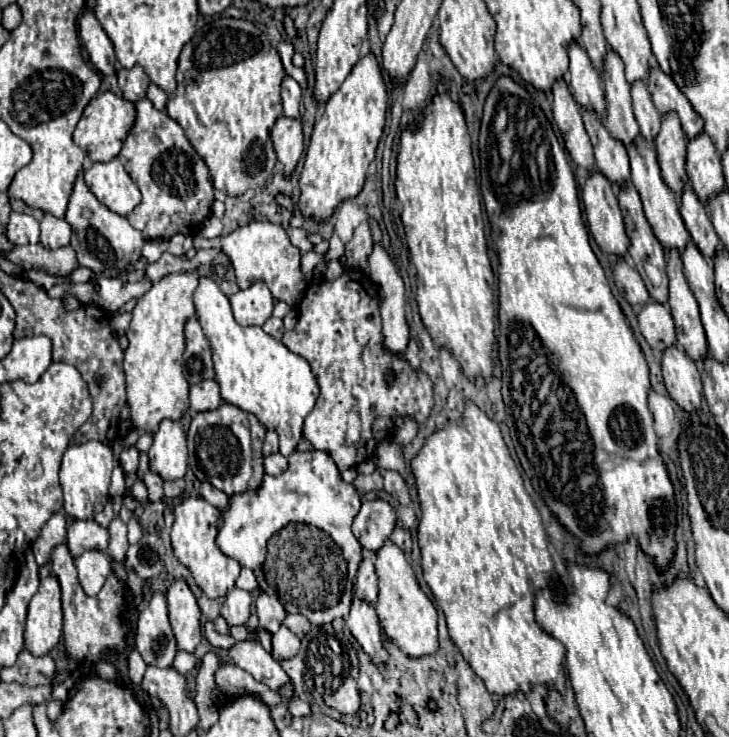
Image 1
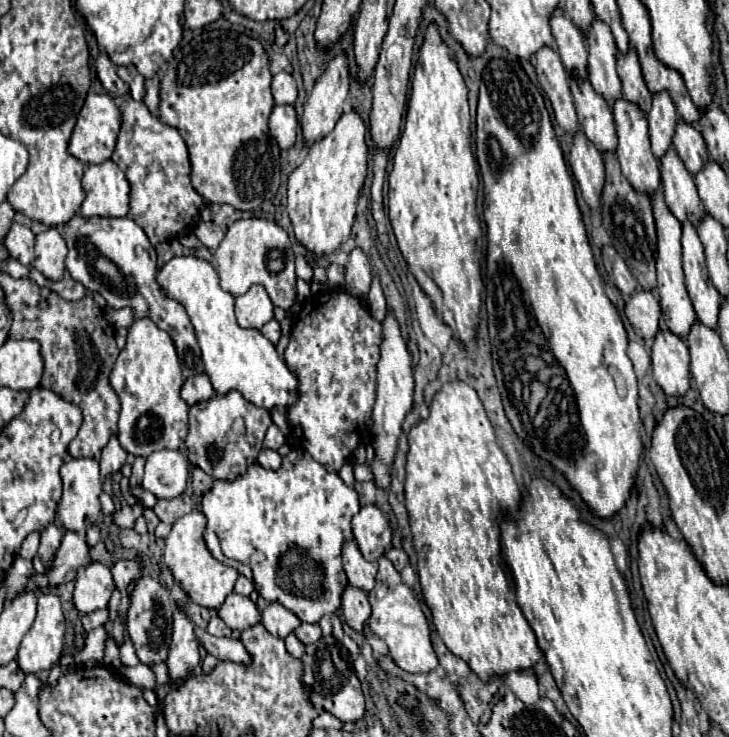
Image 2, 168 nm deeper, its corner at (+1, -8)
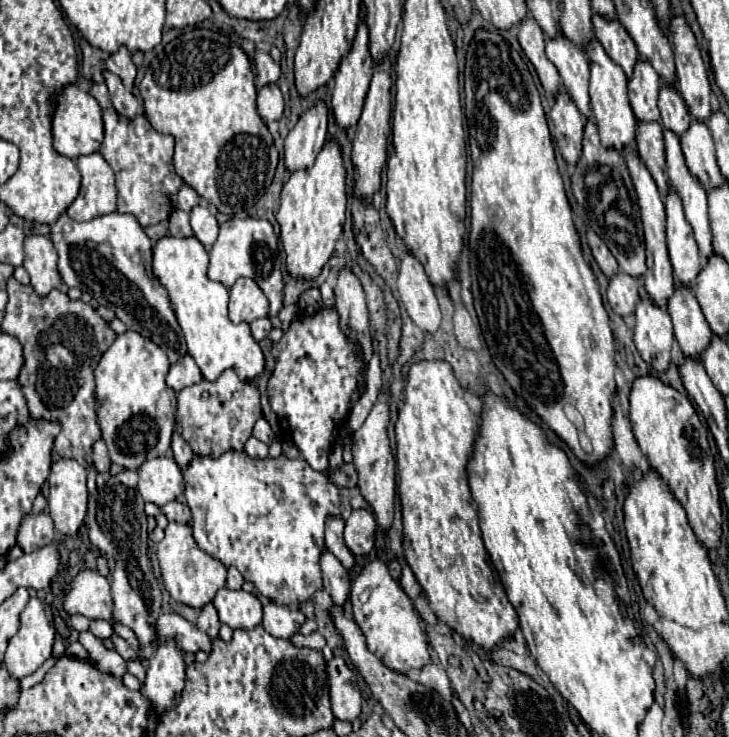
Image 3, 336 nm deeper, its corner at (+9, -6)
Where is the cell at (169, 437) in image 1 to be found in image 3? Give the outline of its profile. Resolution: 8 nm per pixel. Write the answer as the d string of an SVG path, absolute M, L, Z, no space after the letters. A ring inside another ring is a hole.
M157 457L145 461L139 467L139 485L141 497L155 505L165 505L183 495L183 475L175 459Z

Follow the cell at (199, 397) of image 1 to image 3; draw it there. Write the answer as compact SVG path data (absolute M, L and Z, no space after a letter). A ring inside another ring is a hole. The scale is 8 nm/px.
M183 355L177 363L171 365L169 373L167 373L167 385L179 393L185 385L193 385L193 381L201 381L201 371L195 365L191 355Z

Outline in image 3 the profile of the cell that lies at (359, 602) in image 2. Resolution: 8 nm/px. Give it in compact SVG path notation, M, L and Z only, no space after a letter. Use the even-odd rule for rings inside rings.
M323 549L321 553L321 573L323 573L323 587L325 591L331 593L333 603L343 605L351 589L351 579L347 569L329 549Z

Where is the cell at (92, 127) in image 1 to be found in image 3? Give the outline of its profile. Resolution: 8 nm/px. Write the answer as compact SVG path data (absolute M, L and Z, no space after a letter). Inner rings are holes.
M65 85L61 91L55 91L51 95L51 101L55 103L55 111L51 117L55 151L71 159L99 151L103 141L103 119L101 107L97 105L95 97L91 97L87 91L77 89L75 85Z

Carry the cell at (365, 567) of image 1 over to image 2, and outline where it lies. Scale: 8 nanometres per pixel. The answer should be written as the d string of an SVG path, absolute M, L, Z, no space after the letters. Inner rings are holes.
M349 541L343 547L343 567L345 567L345 573L347 573L347 579L349 579L351 587L361 589L365 593L369 593L375 587L377 565L363 559L355 541Z

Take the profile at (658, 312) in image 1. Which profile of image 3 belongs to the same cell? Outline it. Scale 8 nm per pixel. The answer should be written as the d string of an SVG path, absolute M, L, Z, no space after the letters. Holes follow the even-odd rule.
M617 271L611 279L609 279L609 287L607 287L607 301L611 305L611 309L615 313L619 313L621 317L633 313L635 305L637 305L637 297L639 297L639 287L637 287L637 281L623 273L623 271Z

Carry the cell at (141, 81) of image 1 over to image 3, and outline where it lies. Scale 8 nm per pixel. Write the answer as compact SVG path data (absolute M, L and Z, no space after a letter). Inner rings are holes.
M121 47L117 53L109 55L109 59L105 61L105 67L107 67L107 71L115 73L117 77L121 77L121 81L123 81L123 85L125 85L127 89L133 87L137 69L135 69L135 65L133 65L133 61L131 61L131 53L129 53L127 47Z

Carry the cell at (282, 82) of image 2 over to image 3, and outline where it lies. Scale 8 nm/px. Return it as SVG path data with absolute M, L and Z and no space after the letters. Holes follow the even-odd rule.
M255 47L255 69L257 69L257 81L259 85L265 85L265 83L275 83L279 79L279 65L271 59L269 53L261 51L259 47Z

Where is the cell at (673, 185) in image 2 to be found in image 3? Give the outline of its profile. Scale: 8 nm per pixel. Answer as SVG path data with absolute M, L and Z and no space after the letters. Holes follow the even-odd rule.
M637 121L635 129L637 151L649 173L653 175L659 193L665 197L669 191L669 177L665 173L665 145L663 145L663 127L659 121Z

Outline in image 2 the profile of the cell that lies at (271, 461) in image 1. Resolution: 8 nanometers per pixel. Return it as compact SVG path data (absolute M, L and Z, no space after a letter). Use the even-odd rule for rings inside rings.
M263 449L261 453L259 453L259 465L263 467L263 469L271 469L271 471L277 471L279 467L281 467L281 455L277 453L277 451L273 451L273 449Z

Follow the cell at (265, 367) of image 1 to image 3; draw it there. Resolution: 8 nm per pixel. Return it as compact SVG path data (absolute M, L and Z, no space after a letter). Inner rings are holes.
M165 235L153 245L153 275L169 293L169 303L183 329L189 355L193 355L203 377L213 381L213 377L219 377L227 367L233 367L241 381L253 381L265 371L261 347L253 339L247 323L233 325L229 321L229 289L207 277L207 265L209 253L197 237L179 239Z

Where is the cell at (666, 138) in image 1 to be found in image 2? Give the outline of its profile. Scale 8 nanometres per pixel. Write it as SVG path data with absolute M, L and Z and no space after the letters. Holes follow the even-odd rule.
M667 91L653 95L653 107L647 115L647 121L649 121L649 137L651 137L653 155L661 159L673 145L673 135L675 135L675 125L677 125L675 105Z

